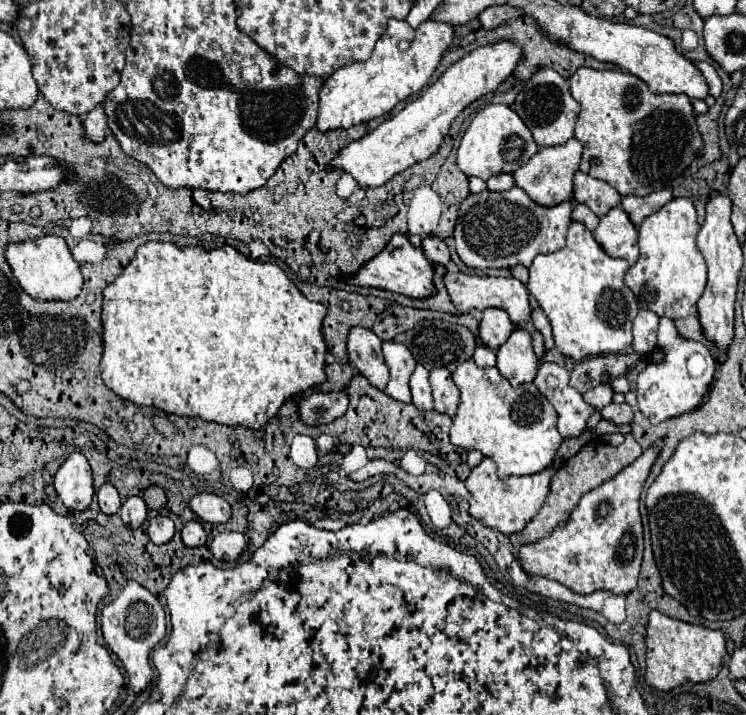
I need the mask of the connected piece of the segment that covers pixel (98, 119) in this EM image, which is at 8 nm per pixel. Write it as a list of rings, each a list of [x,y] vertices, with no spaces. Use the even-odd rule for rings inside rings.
[[[102,106],[94,108],[86,118],[84,118],[84,138],[100,144],[106,138],[106,114],[102,112]]]

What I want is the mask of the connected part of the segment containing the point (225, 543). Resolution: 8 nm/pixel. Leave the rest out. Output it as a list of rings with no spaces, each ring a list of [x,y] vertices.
[[[222,532],[218,536],[214,536],[212,544],[210,544],[210,550],[214,554],[216,560],[236,560],[242,550],[246,546],[246,536],[240,534],[240,532]]]

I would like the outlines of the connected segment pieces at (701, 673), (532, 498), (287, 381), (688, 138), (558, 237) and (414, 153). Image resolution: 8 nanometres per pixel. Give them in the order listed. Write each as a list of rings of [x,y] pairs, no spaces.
[[[658,610],[650,612],[646,626],[646,684],[658,690],[672,690],[684,682],[708,682],[722,668],[722,656],[726,654],[726,640],[722,630],[710,630],[702,624],[688,624]]]
[[[484,458],[476,468],[472,468],[472,474],[466,478],[466,488],[470,492],[470,514],[484,526],[502,534],[520,532],[544,504],[554,472],[556,468],[548,466],[542,472],[530,476],[510,476],[506,480],[500,480],[496,476],[496,464],[490,458]]]
[[[146,242],[146,244],[138,246],[136,256],[122,270],[122,274],[116,276],[114,282],[104,288],[104,304],[102,304],[104,354],[102,354],[102,360],[100,360],[102,380],[118,396],[122,396],[122,398],[126,398],[134,404],[140,404],[140,406],[156,406],[166,414],[202,418],[202,420],[218,422],[218,424],[226,424],[226,426],[240,424],[240,426],[258,430],[272,416],[278,414],[280,406],[290,396],[304,392],[304,390],[308,390],[316,384],[322,384],[326,380],[326,374],[324,374],[326,344],[324,344],[324,338],[322,338],[322,332],[320,332],[324,316],[326,316],[326,306],[320,304],[320,302],[310,302],[296,288],[296,284],[286,276],[286,272],[274,262],[250,260],[232,246],[206,250],[202,246],[184,246],[182,248],[174,242]]]
[[[578,68],[570,76],[570,92],[582,106],[576,122],[576,138],[584,144],[584,158],[590,160],[590,176],[608,182],[622,196],[646,196],[654,190],[668,188],[672,180],[678,178],[702,150],[702,138],[698,136],[694,120],[696,114],[686,94],[652,94],[646,82],[642,82],[638,76],[622,70],[594,68]]]
[[[514,186],[506,192],[484,190],[480,194],[468,194],[460,204],[458,222],[454,230],[456,252],[468,268],[514,268],[518,264],[530,266],[538,254],[548,254],[564,248],[566,228],[570,220],[572,202],[558,206],[540,206],[532,202],[524,190]]]
[[[500,40],[496,44],[486,44],[472,50],[462,60],[454,62],[432,86],[422,92],[422,96],[408,102],[398,114],[382,122],[364,138],[344,146],[328,164],[328,170],[344,170],[352,174],[360,188],[378,188],[386,184],[392,176],[436,154],[444,136],[448,134],[452,120],[466,106],[478,98],[484,98],[488,92],[494,92],[508,76],[514,74],[522,60],[524,50],[512,40]]]

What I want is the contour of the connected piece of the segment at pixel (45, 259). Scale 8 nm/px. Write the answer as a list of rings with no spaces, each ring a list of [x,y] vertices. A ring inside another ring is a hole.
[[[40,236],[36,240],[12,242],[6,248],[6,262],[10,264],[12,274],[22,290],[34,300],[74,300],[82,290],[78,262],[70,256],[70,250],[60,236]]]

